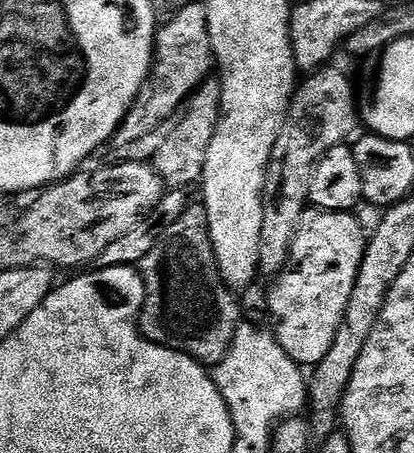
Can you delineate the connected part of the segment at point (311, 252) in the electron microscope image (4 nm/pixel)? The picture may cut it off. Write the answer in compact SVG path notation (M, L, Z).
M306 210L300 225L297 226L297 235L289 251L289 261L281 270L281 274L272 280L269 311L277 322L277 340L281 348L302 368L316 368L317 364L323 361L323 357L327 357L327 349L331 349L335 333L339 333L347 301L351 301L351 289L355 289L355 277L359 277L359 265L363 261L367 242L367 231L361 228L361 223L355 216L356 214L348 211Z

